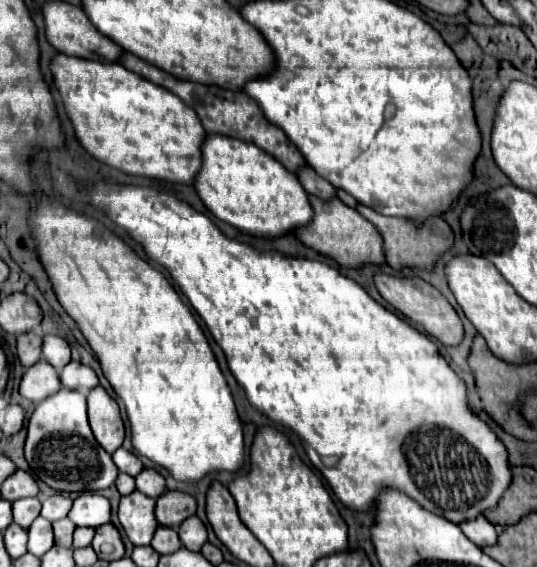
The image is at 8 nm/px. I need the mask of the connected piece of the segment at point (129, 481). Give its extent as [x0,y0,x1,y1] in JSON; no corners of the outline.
[116,473,136,495]

